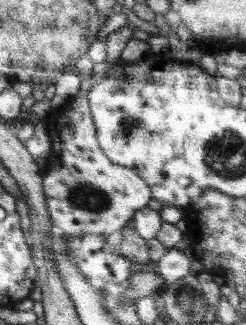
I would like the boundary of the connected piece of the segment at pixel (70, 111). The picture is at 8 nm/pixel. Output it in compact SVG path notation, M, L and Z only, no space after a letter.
M79 92L68 105L53 110L45 123L51 137L52 149L46 156L46 176L42 179L46 197L46 208L51 216L54 230L61 236L66 235L104 235L106 238L114 232L122 232L135 212L147 206L151 195L147 182L142 180L131 168L114 164L105 155L96 138L96 127L88 108L88 93Z

